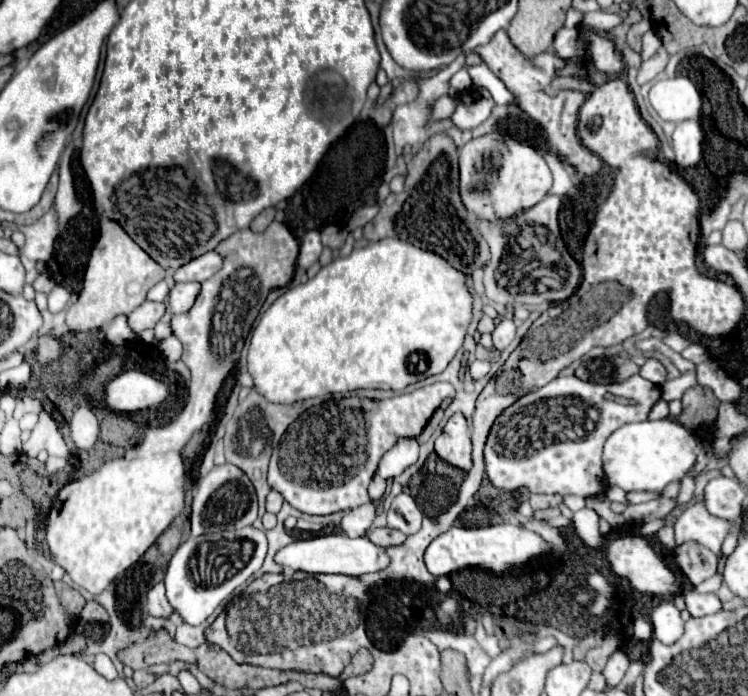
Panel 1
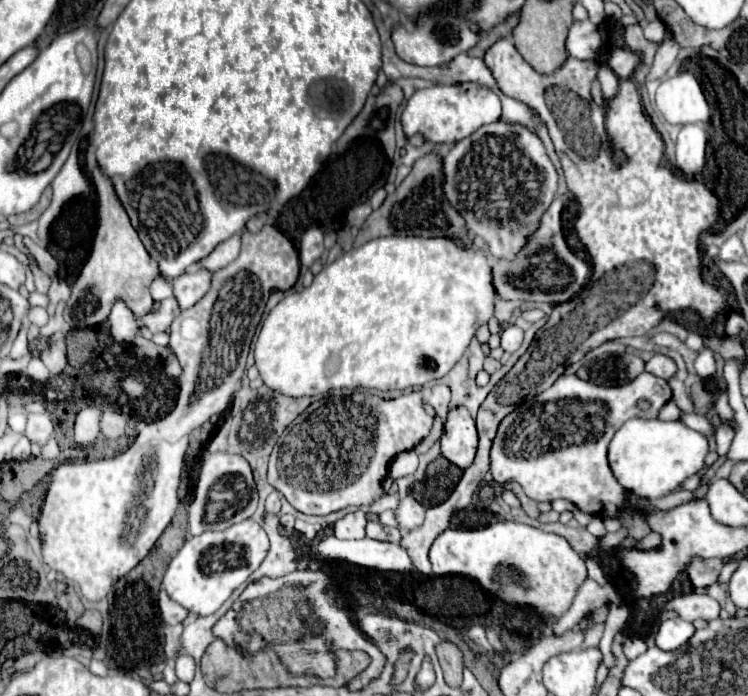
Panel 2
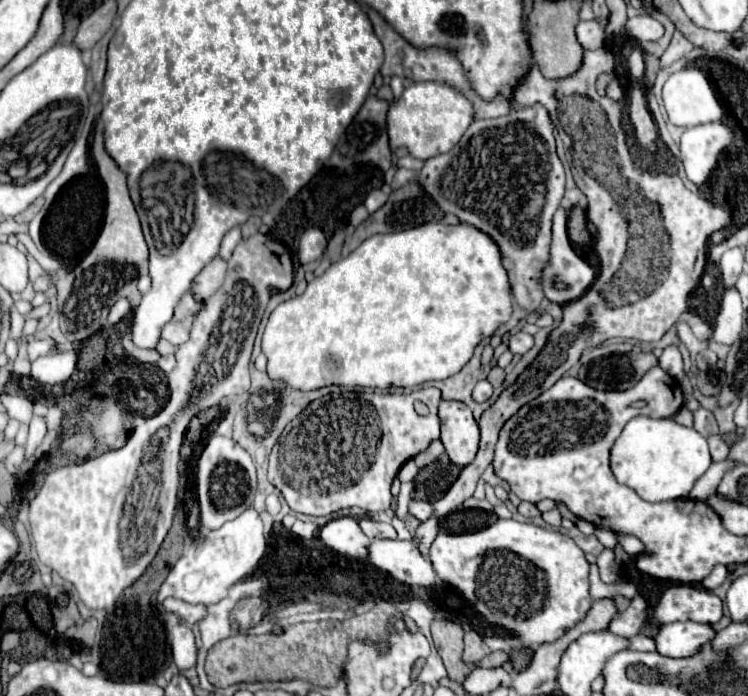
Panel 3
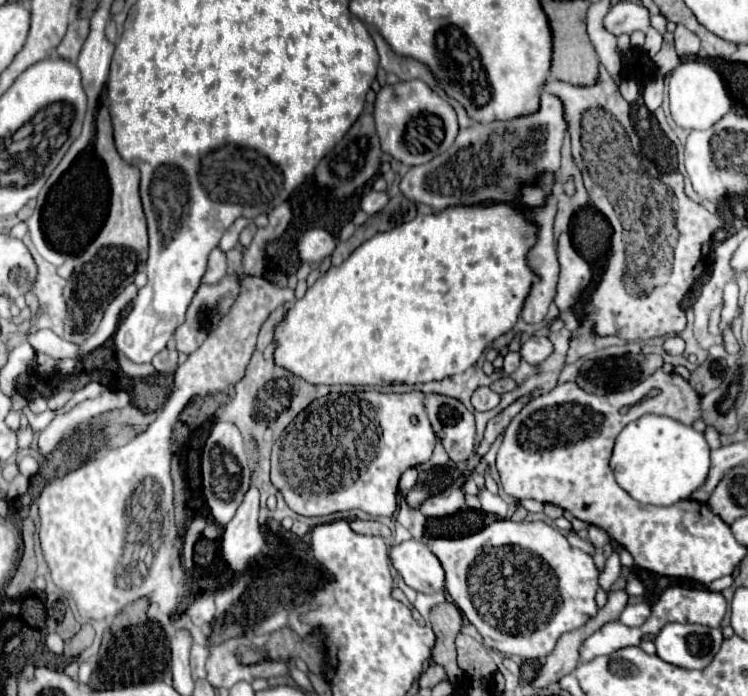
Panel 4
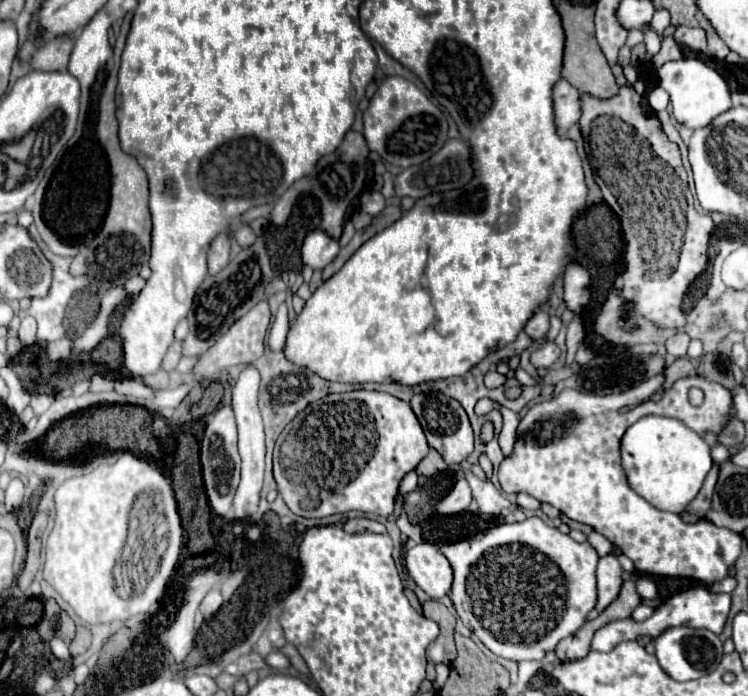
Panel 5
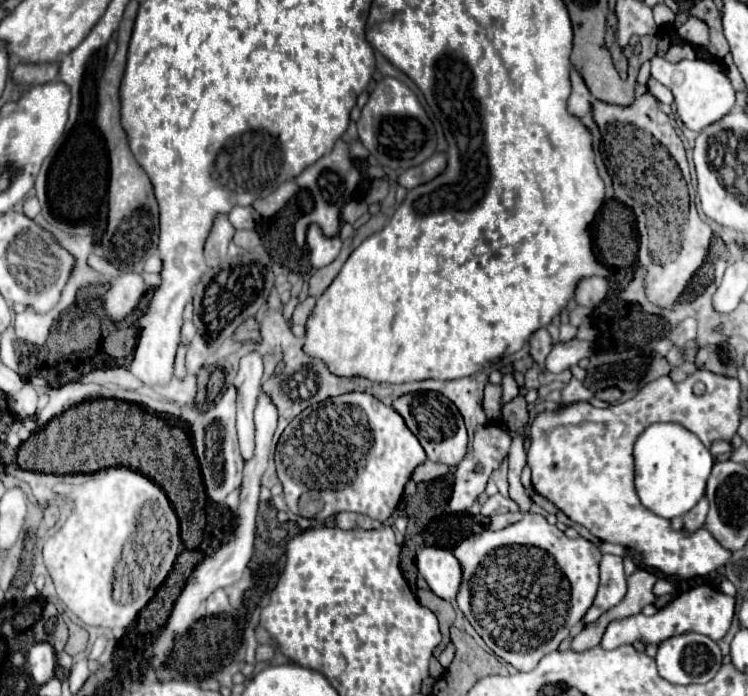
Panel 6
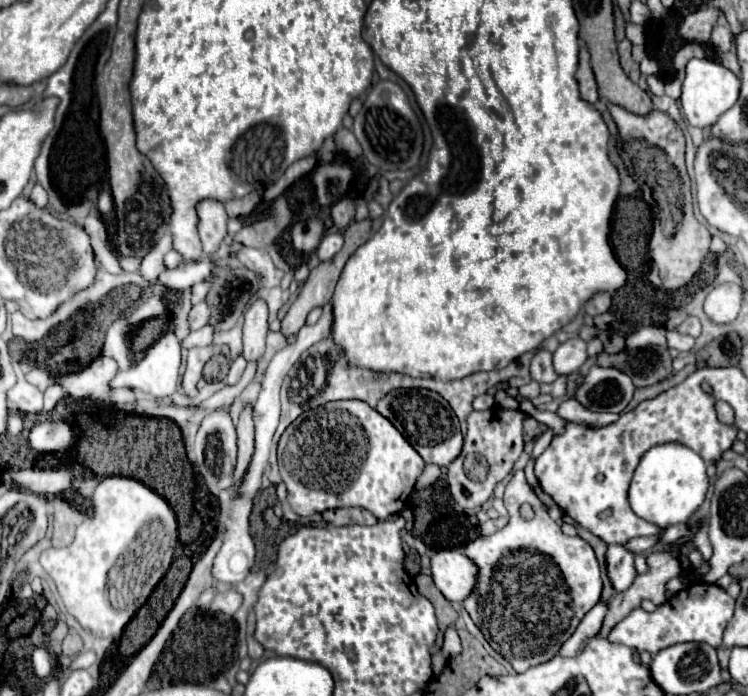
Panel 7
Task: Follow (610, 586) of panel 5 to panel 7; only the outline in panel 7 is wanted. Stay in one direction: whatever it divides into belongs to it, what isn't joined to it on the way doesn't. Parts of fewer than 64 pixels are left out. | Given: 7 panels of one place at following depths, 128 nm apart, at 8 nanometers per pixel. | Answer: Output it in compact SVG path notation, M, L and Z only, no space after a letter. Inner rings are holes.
M614 544L608 546L606 552L606 574L612 582L614 592L624 592L630 588L630 584L636 578L636 570L634 570L634 554L628 552L624 546ZM598 602L584 618L582 622L578 624L576 632L562 644L560 648L560 654L562 656L576 656L576 652L580 652L580 648L584 648L584 644L596 636L596 632L600 630L600 624L604 620L604 614L608 610L608 604L606 602Z

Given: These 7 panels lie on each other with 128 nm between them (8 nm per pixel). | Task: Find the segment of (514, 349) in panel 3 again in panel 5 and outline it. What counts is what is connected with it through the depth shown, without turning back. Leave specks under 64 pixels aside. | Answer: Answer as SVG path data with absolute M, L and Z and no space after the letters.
M546 340L542 346L538 346L538 348L530 354L530 362L532 362L536 368L548 368L548 366L552 366L552 364L558 360L558 356L560 356L560 348L558 348L554 342Z

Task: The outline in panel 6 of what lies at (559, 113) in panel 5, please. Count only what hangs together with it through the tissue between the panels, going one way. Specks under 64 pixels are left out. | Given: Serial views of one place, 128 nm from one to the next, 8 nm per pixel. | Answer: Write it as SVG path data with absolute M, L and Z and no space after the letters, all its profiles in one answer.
M576 70L570 72L570 84L572 84L572 94L568 98L568 112L576 118L582 118L590 112L590 98L592 96L590 96L582 76Z

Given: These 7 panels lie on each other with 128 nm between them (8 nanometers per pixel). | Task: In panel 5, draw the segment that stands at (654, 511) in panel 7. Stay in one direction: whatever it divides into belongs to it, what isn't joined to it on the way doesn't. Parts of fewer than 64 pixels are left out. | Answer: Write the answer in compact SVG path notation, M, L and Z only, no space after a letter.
M644 416L622 436L622 470L628 486L658 510L682 512L702 488L712 468L710 446L684 422L666 416Z

